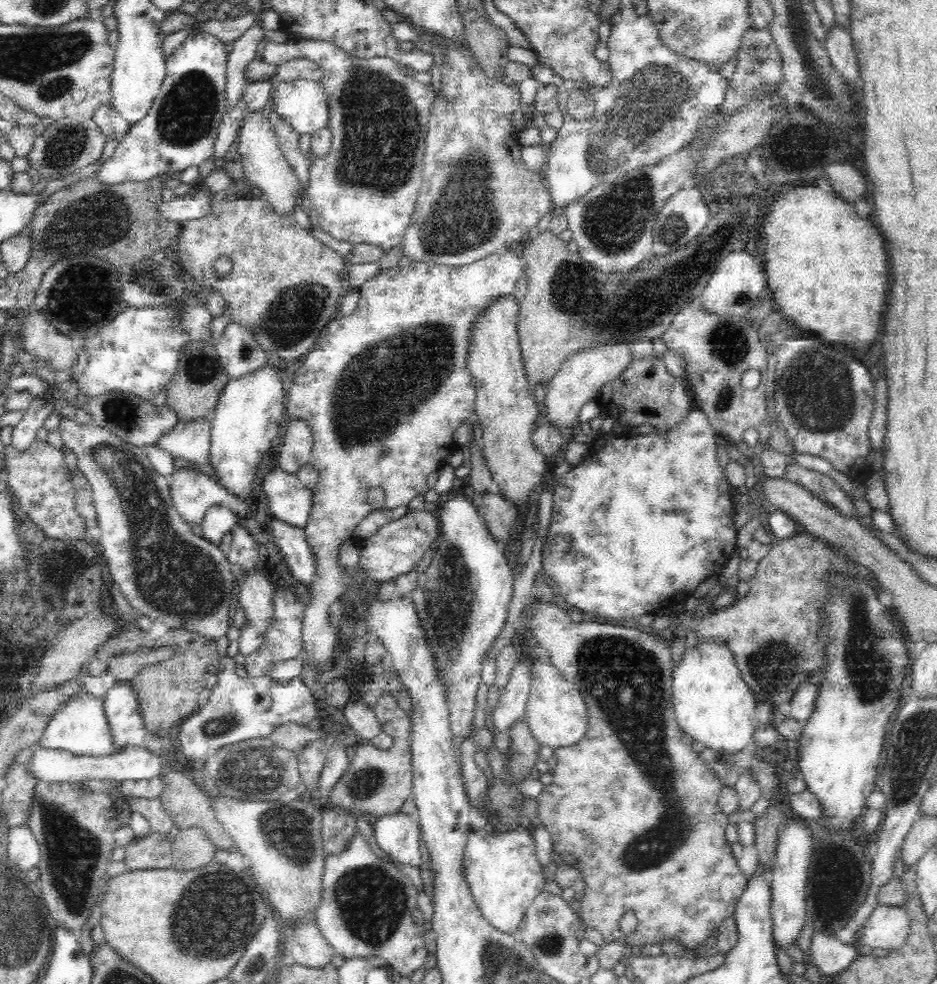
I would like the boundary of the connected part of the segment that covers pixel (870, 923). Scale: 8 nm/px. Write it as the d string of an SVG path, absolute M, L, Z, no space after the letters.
M878 906L860 930L860 942L870 948L898 950L910 936L908 910L902 906Z

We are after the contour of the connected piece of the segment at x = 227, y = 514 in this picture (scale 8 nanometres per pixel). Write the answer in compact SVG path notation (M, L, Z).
M214 504L208 512L206 512L206 518L204 518L204 524L202 528L198 530L198 534L214 544L214 546L220 546L222 544L222 538L224 534L230 534L232 528L236 528L236 524L240 524L240 520L236 518L236 514L224 506L224 504Z

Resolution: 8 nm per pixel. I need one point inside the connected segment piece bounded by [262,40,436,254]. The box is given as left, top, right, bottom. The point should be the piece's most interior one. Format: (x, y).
(364, 192)

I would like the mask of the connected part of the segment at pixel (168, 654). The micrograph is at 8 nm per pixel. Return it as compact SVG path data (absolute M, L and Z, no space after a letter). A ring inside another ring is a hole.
M160 646L160 648L140 648L134 654L120 654L108 660L108 674L114 676L118 682L132 680L142 668L170 660L174 652L176 652L174 646Z

